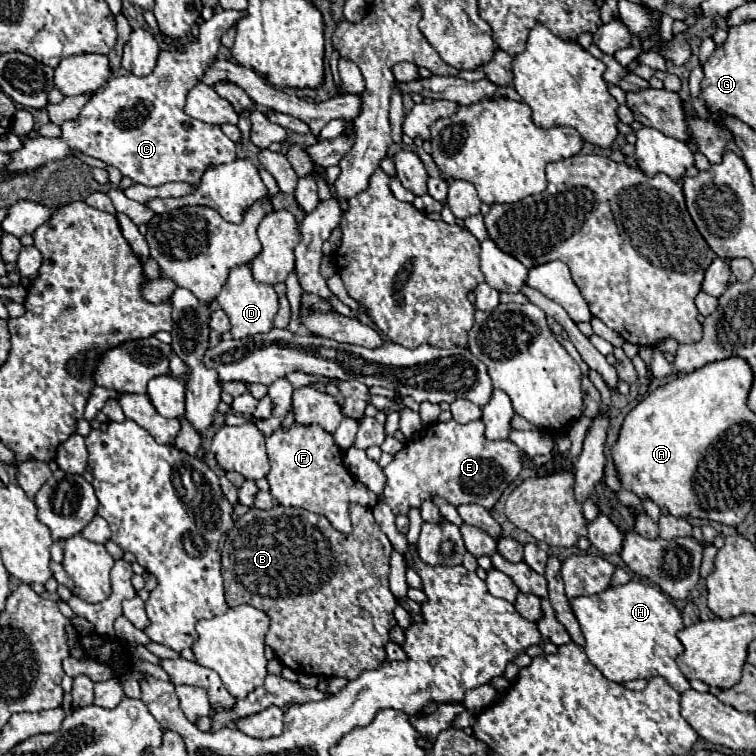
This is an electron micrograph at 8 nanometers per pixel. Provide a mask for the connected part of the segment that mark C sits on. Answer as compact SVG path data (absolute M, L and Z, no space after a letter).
M247 10L215 12L211 20L199 26L199 38L189 42L181 52L175 48L163 50L149 76L137 78L127 74L111 78L105 88L99 88L89 98L77 120L61 126L61 138L31 138L23 142L23 148L13 152L13 160L5 168L17 174L29 174L47 162L69 156L75 148L119 168L123 176L143 186L161 186L165 182L187 182L197 186L211 164L237 160L237 144L231 142L219 126L187 116L183 112L185 96L189 88L199 82L205 64L215 60L223 32L235 26L243 16L247 16Z

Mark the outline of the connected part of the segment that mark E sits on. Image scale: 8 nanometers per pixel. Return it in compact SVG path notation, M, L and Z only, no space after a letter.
M455 420L437 422L425 428L421 438L409 440L395 456L393 460L383 468L383 474L387 478L381 500L393 510L393 514L407 514L411 508L419 508L423 500L433 500L435 496L445 498L451 506L461 504L479 504L487 510L493 508L493 504L501 498L503 490L517 478L521 472L521 460L519 460L519 448L511 440L485 440L483 436L485 426L481 420L459 424Z

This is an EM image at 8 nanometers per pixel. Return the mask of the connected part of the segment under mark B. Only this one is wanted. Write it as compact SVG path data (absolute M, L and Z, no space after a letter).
M350 504L351 534L337 532L325 516L291 506L273 506L271 510L251 508L227 532L221 552L221 570L225 580L225 600L229 608L249 604L263 610L271 624L265 634L265 644L273 648L275 658L297 674L311 676L343 676L359 678L363 670L379 668L385 660L389 630L395 626L393 610L397 598L389 590L389 556L391 542L377 528L369 508Z

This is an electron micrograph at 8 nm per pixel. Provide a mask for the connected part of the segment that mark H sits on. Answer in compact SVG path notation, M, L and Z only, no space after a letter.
M631 580L595 596L571 598L569 604L585 636L585 654L607 680L623 684L635 678L663 676L679 694L689 690L689 682L675 664L677 654L681 654L677 632L683 628L683 620L671 598L659 588Z

